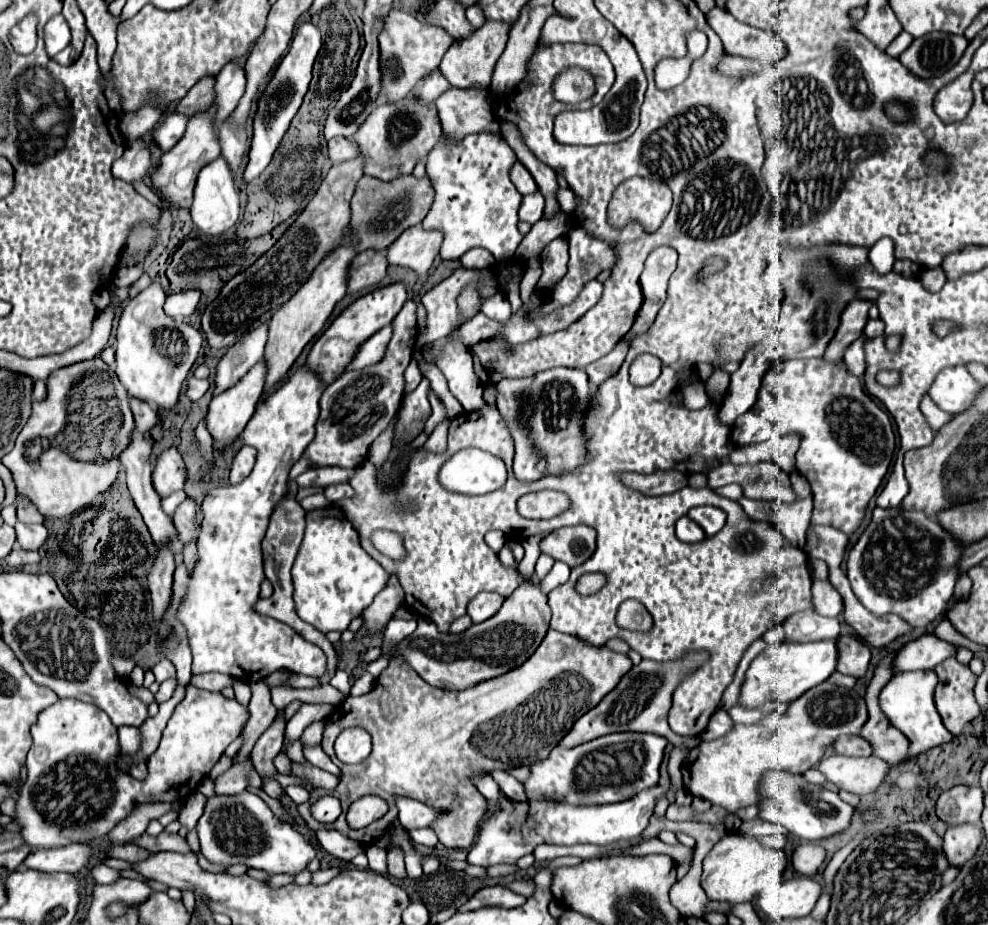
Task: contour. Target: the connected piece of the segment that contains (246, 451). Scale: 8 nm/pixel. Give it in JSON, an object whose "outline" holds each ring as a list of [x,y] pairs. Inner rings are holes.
{"outline":[[[241,447],[241,451],[235,455],[233,459],[233,465],[231,465],[231,483],[241,483],[253,469],[255,465],[255,457],[257,457],[257,449],[253,447]]]}

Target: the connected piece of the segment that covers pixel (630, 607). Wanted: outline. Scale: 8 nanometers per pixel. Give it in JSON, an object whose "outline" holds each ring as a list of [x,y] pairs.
{"outline":[[[627,599],[619,607],[617,625],[623,629],[631,629],[631,631],[647,631],[653,625],[653,619],[639,601]]]}

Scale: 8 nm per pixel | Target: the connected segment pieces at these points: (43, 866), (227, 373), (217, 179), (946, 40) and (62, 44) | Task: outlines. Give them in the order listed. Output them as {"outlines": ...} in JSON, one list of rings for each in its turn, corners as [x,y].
{"outlines":[[[[69,845],[57,849],[33,849],[25,859],[25,867],[39,869],[39,871],[65,871],[65,873],[79,873],[83,867],[89,865],[93,855],[91,845]]],[[[259,321],[257,329],[247,331],[239,343],[227,349],[227,353],[217,365],[215,393],[221,393],[233,387],[233,383],[237,383],[237,379],[241,379],[241,375],[245,375],[245,371],[253,367],[253,363],[263,359],[267,337],[269,337],[269,323]]],[[[219,157],[217,161],[201,169],[195,185],[195,201],[191,205],[191,217],[193,217],[193,223],[199,227],[199,231],[211,237],[223,235],[227,229],[239,223],[239,195],[233,187],[231,171],[223,157]]],[[[933,31],[921,39],[915,39],[909,49],[899,55],[899,59],[917,77],[941,77],[955,67],[967,45],[969,41],[963,35],[945,35]]],[[[55,15],[47,21],[45,25],[45,51],[49,57],[57,55],[61,49],[65,49],[69,45],[71,33],[69,33],[69,25],[65,23],[63,15]]]]}

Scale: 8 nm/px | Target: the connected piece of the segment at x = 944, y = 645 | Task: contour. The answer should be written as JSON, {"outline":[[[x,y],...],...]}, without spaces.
{"outline":[[[923,635],[901,647],[897,657],[893,659],[893,673],[933,669],[949,655],[955,655],[955,647],[951,643],[935,635]]]}

